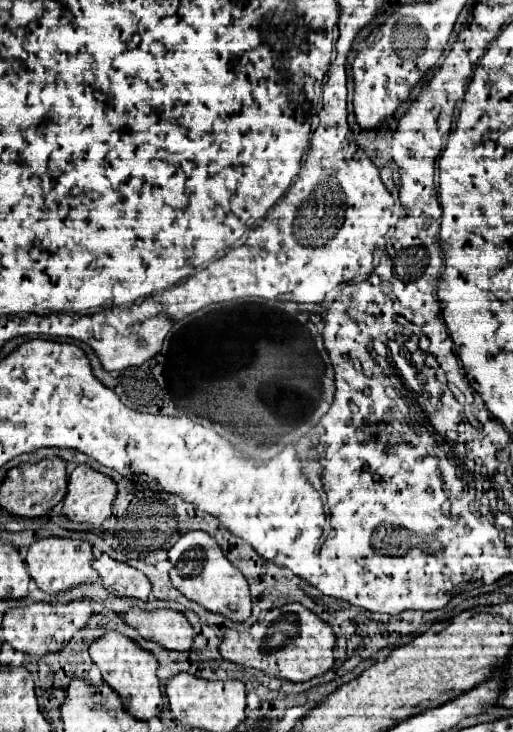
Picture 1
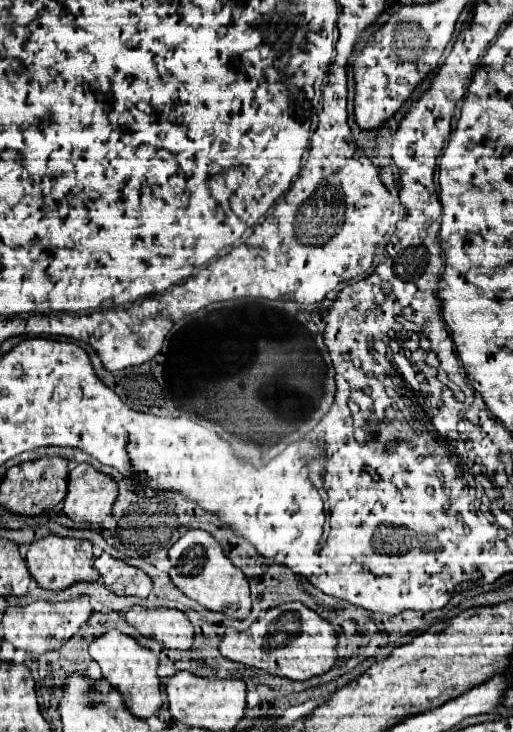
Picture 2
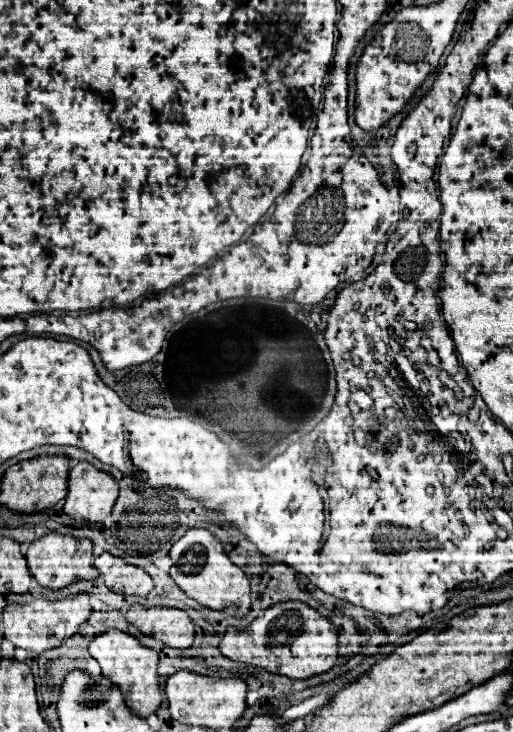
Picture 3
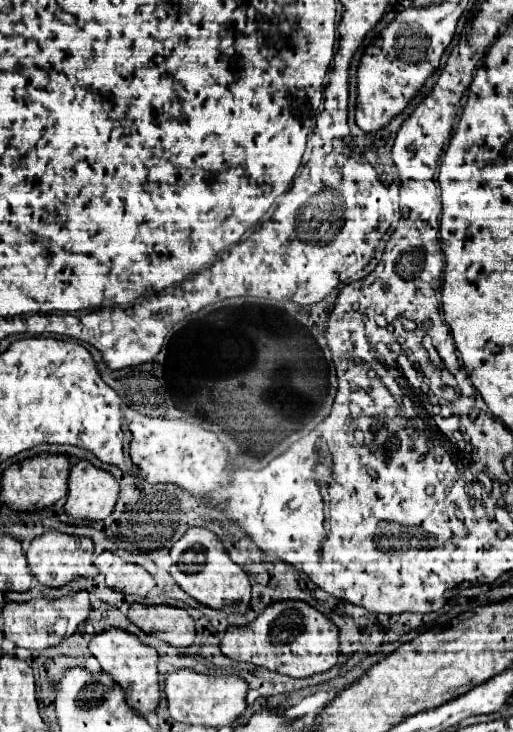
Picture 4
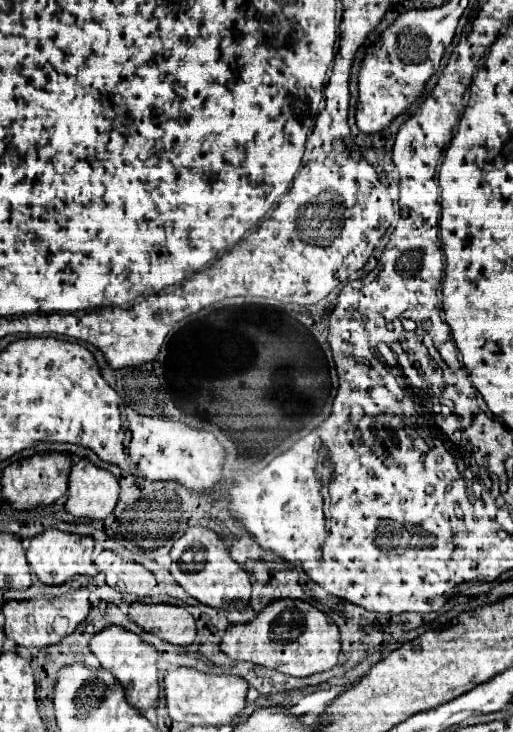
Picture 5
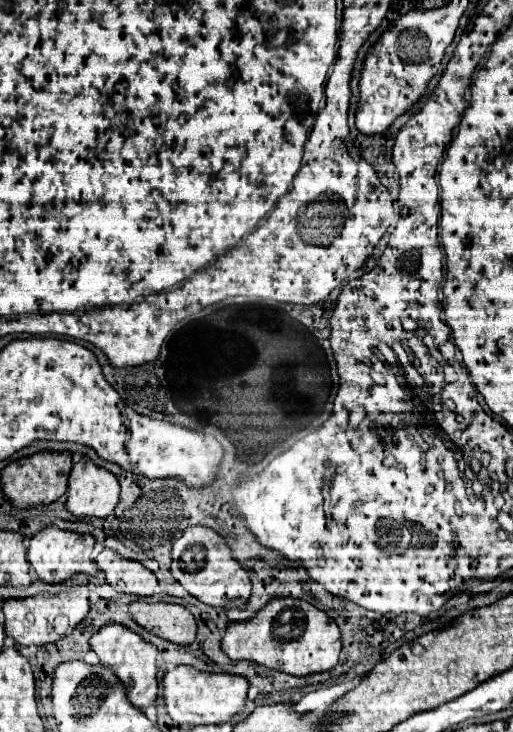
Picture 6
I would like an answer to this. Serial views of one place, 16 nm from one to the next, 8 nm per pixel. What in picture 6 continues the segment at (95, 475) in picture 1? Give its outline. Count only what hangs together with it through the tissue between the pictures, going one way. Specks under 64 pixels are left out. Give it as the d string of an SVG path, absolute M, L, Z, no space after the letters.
M82 456L70 472L66 508L76 518L108 518L118 504L118 478Z

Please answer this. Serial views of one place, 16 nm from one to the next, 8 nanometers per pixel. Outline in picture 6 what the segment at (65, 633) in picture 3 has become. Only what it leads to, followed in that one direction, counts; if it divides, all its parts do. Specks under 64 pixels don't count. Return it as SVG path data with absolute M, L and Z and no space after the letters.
M76 586L60 596L36 596L24 600L6 600L4 612L4 632L20 646L46 646L58 642L60 638L72 634L72 630L86 618L90 610L88 588Z

